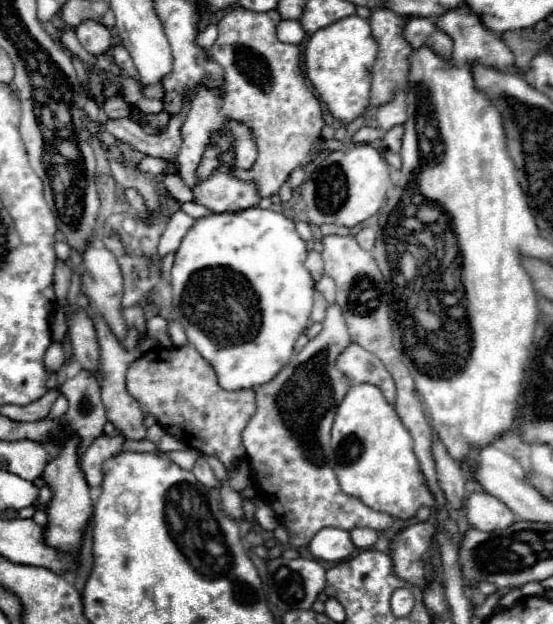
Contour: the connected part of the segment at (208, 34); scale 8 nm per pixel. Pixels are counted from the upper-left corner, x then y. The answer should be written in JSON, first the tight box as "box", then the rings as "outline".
{"box":[197,23,217,49],"outline":[[[211,23],[203,33],[199,33],[197,45],[199,45],[201,49],[209,49],[209,47],[215,43],[215,39],[217,39],[217,23]]]}

